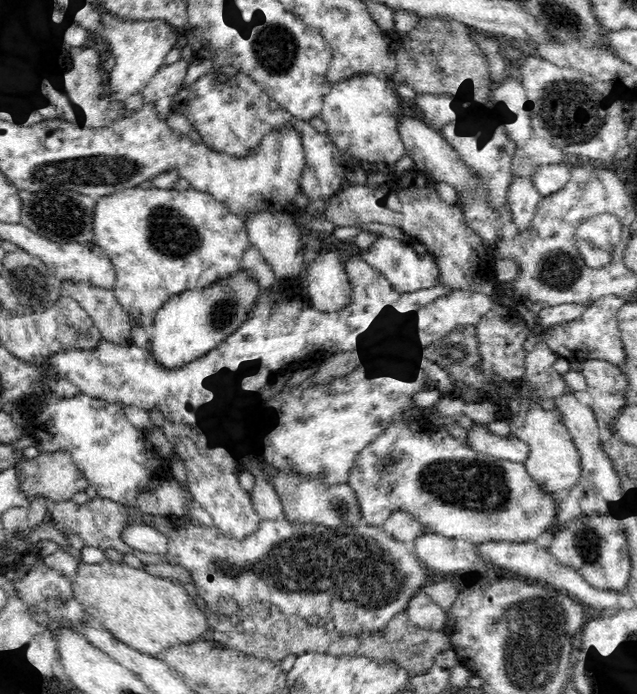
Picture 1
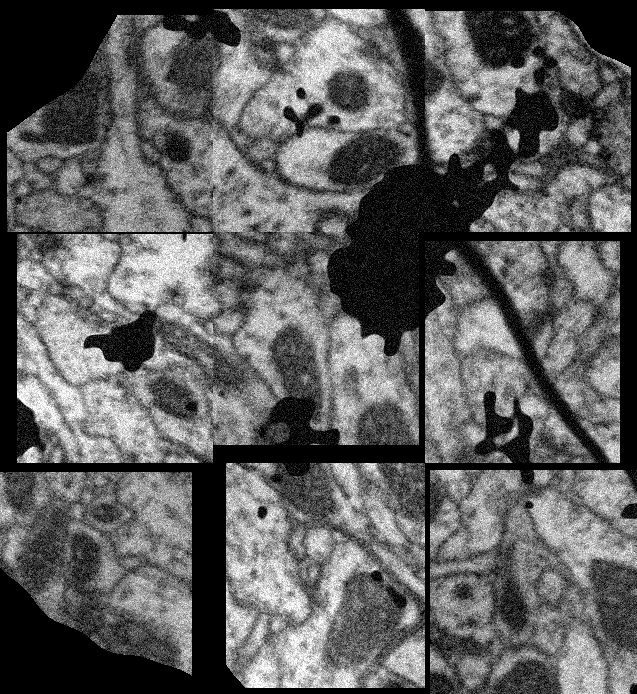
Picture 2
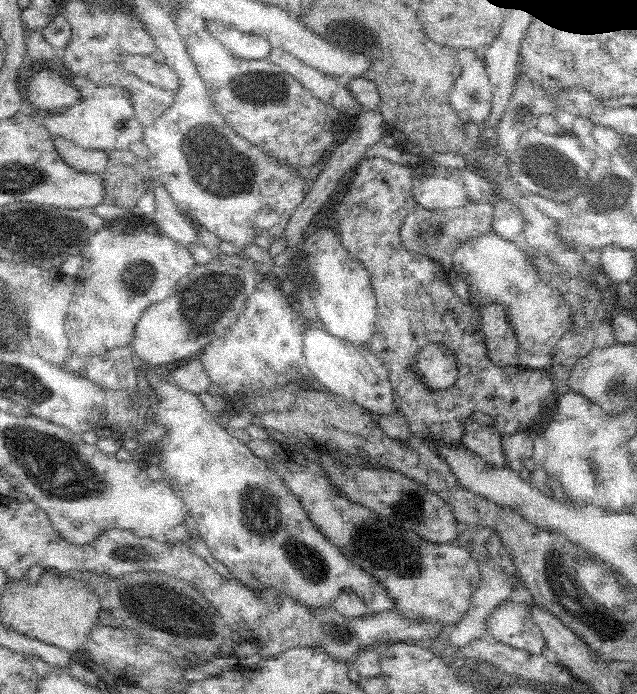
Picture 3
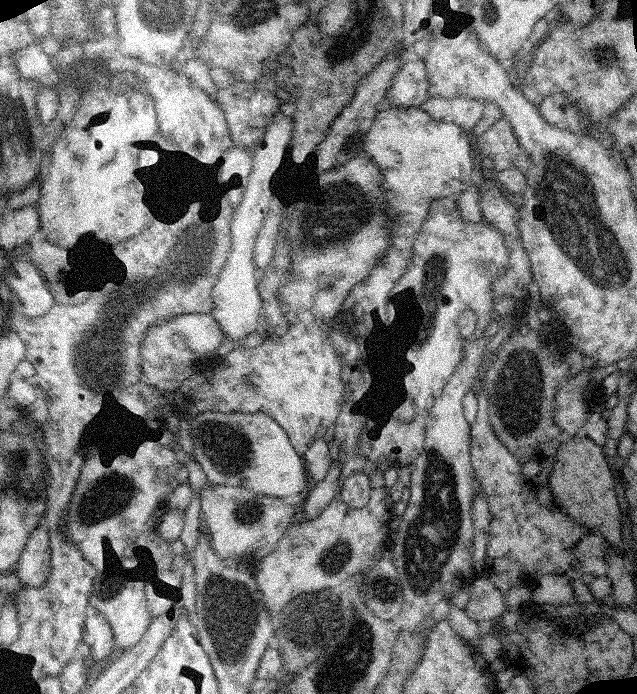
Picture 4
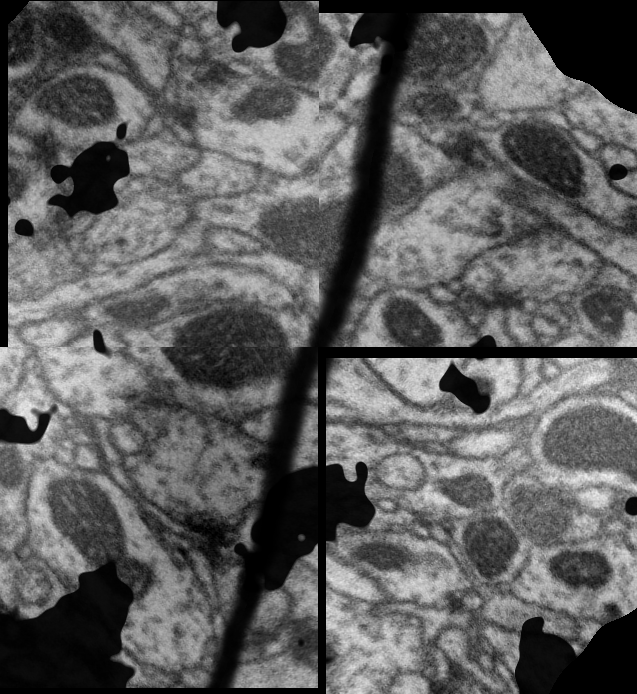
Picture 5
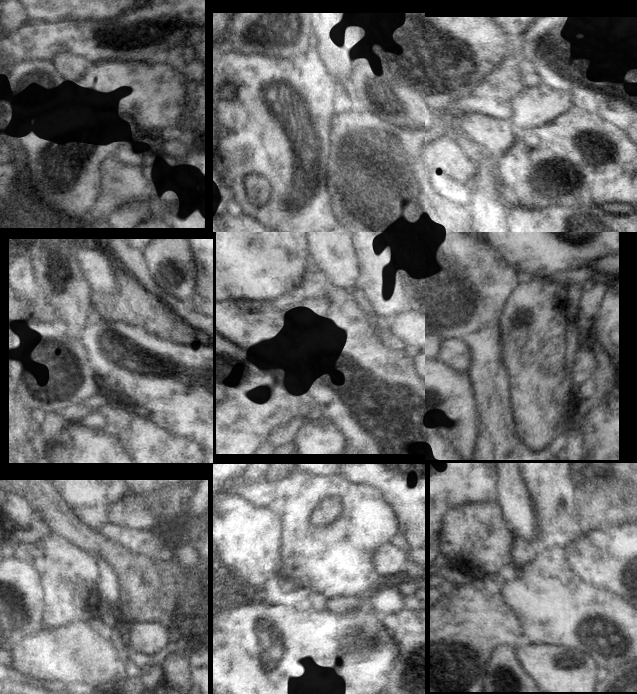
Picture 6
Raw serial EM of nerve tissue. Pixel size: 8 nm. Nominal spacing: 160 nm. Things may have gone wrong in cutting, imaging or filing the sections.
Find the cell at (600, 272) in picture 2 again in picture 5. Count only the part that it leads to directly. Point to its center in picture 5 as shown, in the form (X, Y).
(275, 128)

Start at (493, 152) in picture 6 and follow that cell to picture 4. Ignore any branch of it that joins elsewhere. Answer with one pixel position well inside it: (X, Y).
(14, 228)

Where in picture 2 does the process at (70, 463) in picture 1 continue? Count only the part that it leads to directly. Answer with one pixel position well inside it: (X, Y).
(50, 214)

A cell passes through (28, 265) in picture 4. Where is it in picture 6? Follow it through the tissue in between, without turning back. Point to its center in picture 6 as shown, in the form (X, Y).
(448, 158)

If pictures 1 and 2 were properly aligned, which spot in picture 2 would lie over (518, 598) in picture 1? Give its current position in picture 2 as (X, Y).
(390, 580)

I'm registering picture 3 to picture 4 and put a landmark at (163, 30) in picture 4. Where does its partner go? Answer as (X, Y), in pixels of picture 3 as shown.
(598, 395)

